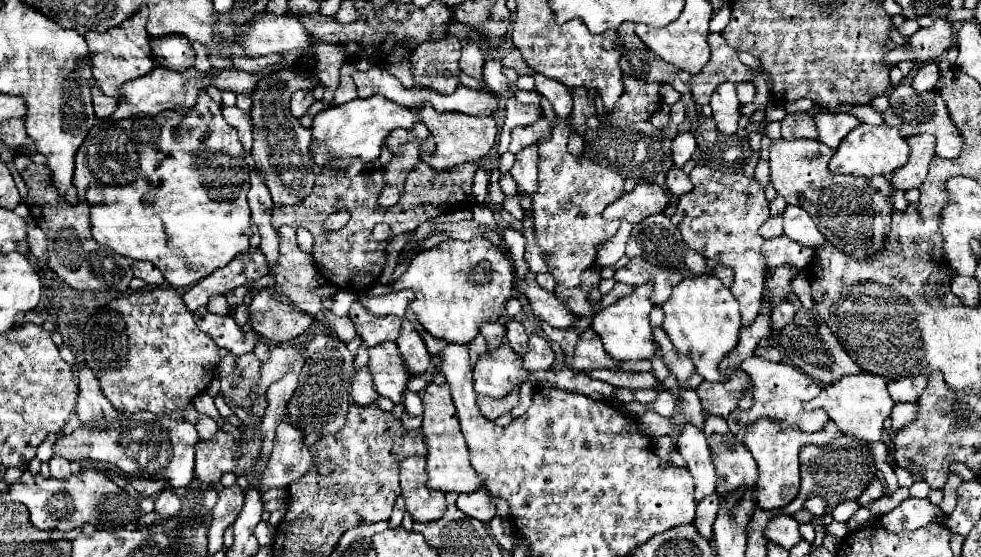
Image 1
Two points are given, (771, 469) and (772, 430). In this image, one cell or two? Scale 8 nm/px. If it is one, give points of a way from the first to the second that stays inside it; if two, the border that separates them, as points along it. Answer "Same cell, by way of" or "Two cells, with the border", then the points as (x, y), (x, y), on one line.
Same cell, by way of (768, 448)

